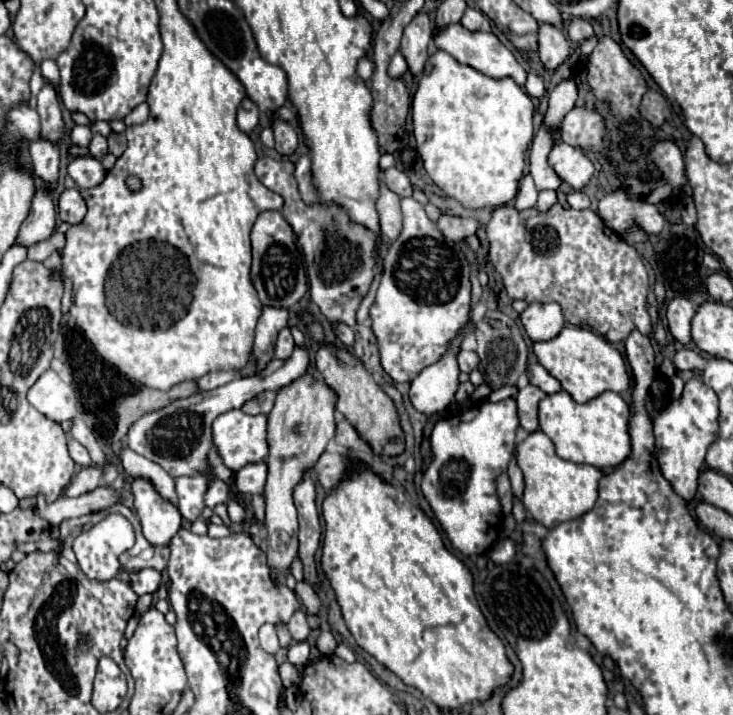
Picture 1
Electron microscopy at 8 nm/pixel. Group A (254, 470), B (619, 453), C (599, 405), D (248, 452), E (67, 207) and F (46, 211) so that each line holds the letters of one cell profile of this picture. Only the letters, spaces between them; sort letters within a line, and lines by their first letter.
A
B C
D
E
F

